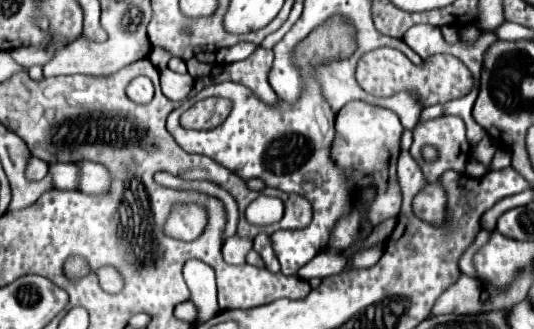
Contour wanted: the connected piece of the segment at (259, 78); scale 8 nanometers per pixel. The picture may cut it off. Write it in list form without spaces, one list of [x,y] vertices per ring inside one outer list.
[[[255,49],[249,59],[243,59],[231,65],[213,65],[213,73],[203,75],[195,81],[195,93],[215,83],[233,81],[233,83],[241,83],[249,87],[251,91],[255,91],[255,97],[263,101],[265,105],[275,105],[277,95],[267,81],[271,63],[273,63],[273,51]]]

